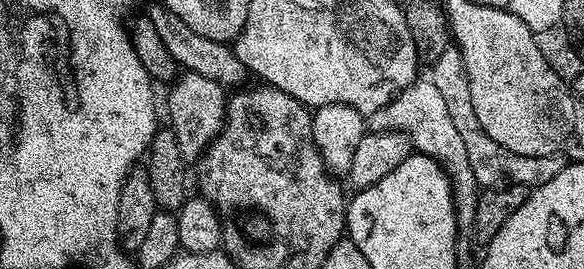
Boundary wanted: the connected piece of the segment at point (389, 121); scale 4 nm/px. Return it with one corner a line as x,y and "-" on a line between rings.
422,81
421,98
413,102
412,93
402,92
389,103
383,110
377,111
375,115
376,129
399,130
402,134
417,136
424,126
429,126
429,147
427,153
430,158
441,163
445,174
453,186
453,203
457,209
458,231
465,232
473,225
475,216
475,204
479,187
475,180
475,172
471,172
471,160
467,160
467,147
463,145
463,136
455,129
455,123
451,121
451,115
447,113
447,103
444,102
442,94
433,86
432,81

